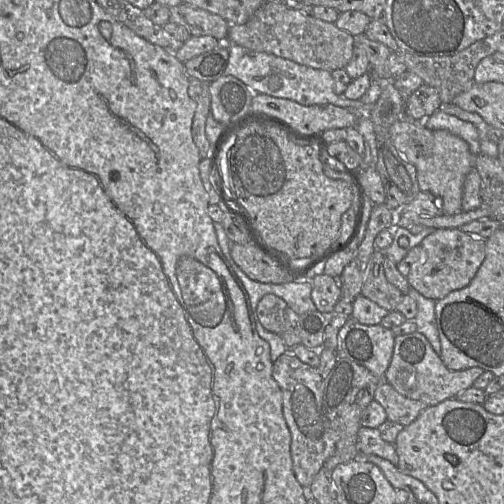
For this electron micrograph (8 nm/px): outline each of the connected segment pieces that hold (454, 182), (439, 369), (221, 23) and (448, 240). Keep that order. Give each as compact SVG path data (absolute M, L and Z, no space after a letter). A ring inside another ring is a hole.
M397 121L393 124L391 127L391 138L392 141L397 148L397 150L402 154L402 156L410 162L416 169L416 174L417 174L417 182L418 182L418 187L419 190L422 192L429 192L432 195L434 195L436 198L441 199L442 203L442 212L445 215L454 215L460 213L462 209L462 197L463 197L463 186L466 177L468 174L474 169L475 167L475 160L476 160L476 155L474 155L471 150L469 144L463 140L462 138L452 134L451 132L447 130L430 130L427 129L425 126L423 126L423 121Z
M414 332L395 336L391 362L383 380L403 396L433 406L447 399L453 399L459 392L473 387L475 380L483 372L484 370L479 367L459 371L449 370L427 338L419 332Z
M184 2L170 7L169 21L184 26L192 36L209 35L219 41L226 41L230 26L221 16Z
M445 228L436 229L419 246L424 251L419 261L411 266L406 279L424 297L437 301L472 281L485 259L486 239L467 234L459 228Z

